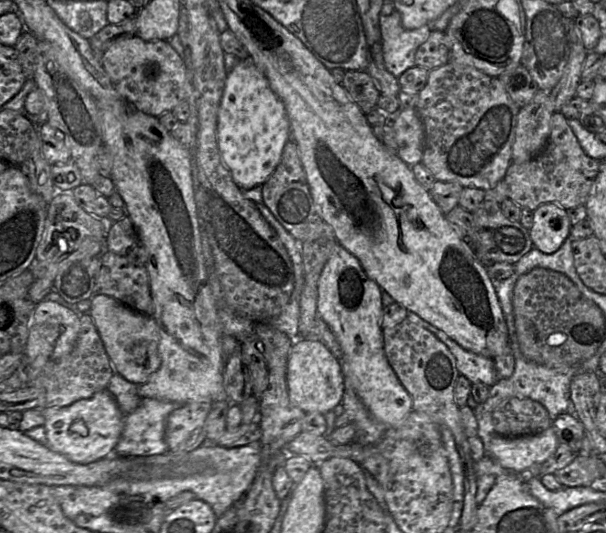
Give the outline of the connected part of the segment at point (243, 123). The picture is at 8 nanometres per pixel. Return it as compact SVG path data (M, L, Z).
M250 59L239 60L227 74L217 119L219 152L235 184L242 190L262 186L278 166L284 146L290 139L290 123L282 101L271 89L267 78Z

